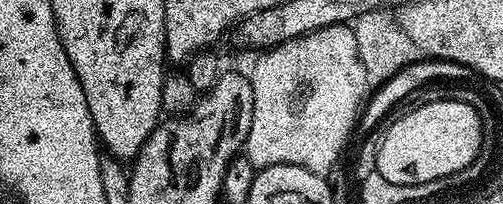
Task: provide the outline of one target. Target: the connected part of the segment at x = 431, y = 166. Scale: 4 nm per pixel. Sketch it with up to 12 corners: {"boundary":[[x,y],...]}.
{"boundary":[[428,102],[388,126],[387,182],[456,177],[481,154],[467,102]]}

